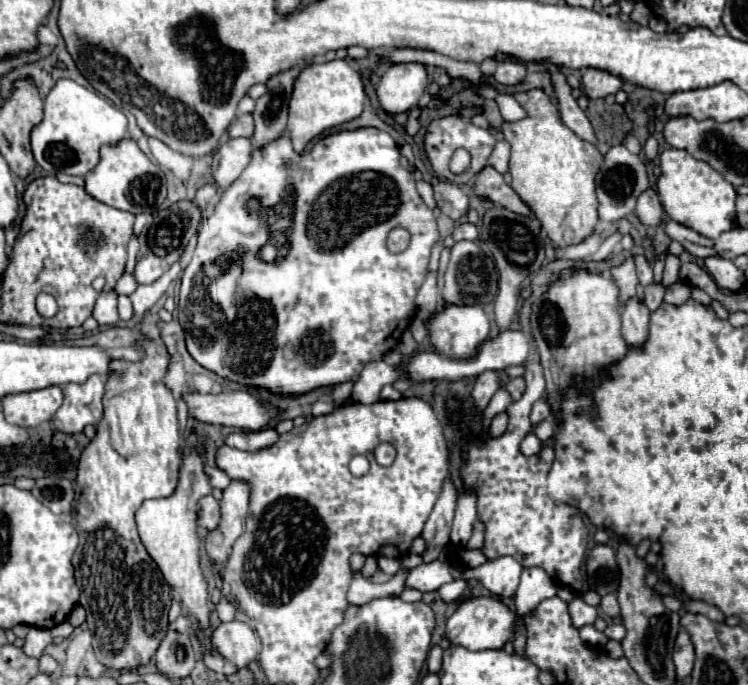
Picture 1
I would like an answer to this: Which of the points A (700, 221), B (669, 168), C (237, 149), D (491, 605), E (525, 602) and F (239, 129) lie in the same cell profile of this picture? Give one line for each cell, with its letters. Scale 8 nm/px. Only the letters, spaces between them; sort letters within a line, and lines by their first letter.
A B
C
D
E
F

